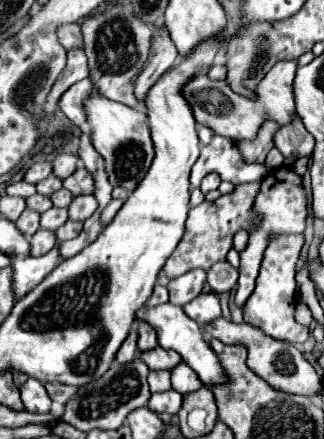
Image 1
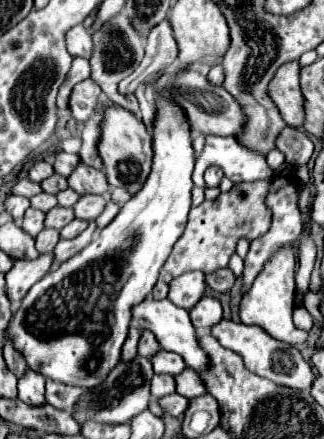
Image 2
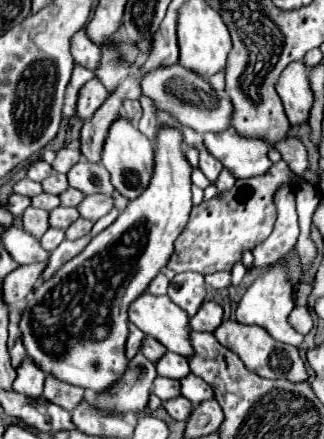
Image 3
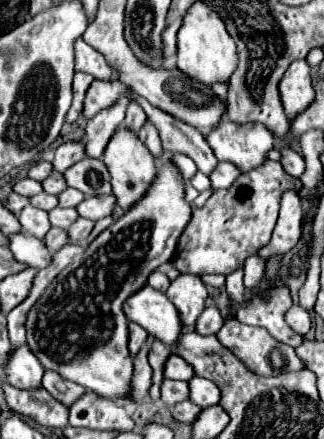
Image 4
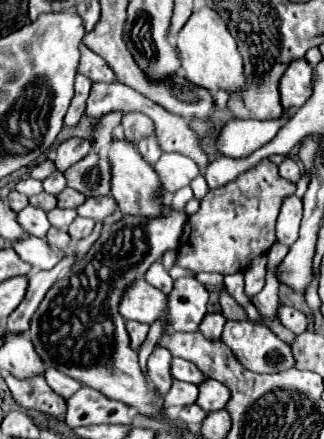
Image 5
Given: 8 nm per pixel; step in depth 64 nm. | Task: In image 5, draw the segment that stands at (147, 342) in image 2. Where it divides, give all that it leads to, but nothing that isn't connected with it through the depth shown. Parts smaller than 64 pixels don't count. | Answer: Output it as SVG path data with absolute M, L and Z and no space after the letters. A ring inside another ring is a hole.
M156 346L148 358L148 364L146 364L148 378L154 382L160 396L164 396L174 382L174 378L170 374L170 362L172 362L172 354L166 348Z

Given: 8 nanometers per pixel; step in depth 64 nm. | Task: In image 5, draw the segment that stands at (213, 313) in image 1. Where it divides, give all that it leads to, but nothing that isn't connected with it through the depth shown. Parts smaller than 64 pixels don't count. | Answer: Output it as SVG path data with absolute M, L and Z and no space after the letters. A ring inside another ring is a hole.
M206 314L204 324L200 324L200 332L202 332L208 340L220 340L224 324L226 324L226 318L224 318L222 314Z

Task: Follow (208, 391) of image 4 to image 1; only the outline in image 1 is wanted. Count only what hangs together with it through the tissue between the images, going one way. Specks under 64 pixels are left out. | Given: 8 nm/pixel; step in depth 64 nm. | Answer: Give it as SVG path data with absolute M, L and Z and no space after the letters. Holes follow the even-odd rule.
M180 364L180 368L176 368L176 372L172 372L172 388L180 394L190 394L200 390L200 378L196 376L196 372L192 372L192 368Z

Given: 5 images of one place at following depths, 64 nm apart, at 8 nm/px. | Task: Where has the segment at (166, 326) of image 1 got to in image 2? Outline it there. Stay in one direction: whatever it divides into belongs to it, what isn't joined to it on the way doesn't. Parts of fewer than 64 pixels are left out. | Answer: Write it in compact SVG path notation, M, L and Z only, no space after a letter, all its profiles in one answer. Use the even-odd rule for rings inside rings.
M148 296L148 298L144 298L140 304L136 304L132 308L132 320L136 320L142 330L150 330L164 350L172 350L172 352L180 354L184 358L184 362L188 364L188 368L192 368L192 370L204 370L206 368L208 356L200 348L196 330L192 328L190 316L188 316L188 312L184 308L178 308L168 298L154 300L152 296Z

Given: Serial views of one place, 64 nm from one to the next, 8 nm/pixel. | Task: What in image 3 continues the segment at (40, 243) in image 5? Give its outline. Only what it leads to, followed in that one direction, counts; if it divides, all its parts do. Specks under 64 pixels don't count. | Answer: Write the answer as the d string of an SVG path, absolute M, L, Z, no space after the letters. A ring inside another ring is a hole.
M8 228L2 234L2 246L8 250L8 254L18 264L34 264L34 262L46 262L48 252L40 246L38 238L24 232L22 228Z

